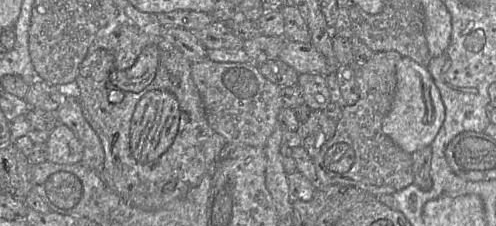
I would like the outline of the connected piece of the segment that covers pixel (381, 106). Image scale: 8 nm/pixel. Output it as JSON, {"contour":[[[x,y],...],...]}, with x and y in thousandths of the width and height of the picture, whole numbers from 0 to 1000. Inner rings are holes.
{"contour":[[[798,226],[754,230],[752,248],[718,301],[724,434],[710,465],[692,469],[673,602],[631,695],[639,823],[706,819],[752,867],[794,858],[833,810],[829,681],[813,668],[776,593],[770,540],[784,496],[798,394],[798,288],[810,243]]]}

